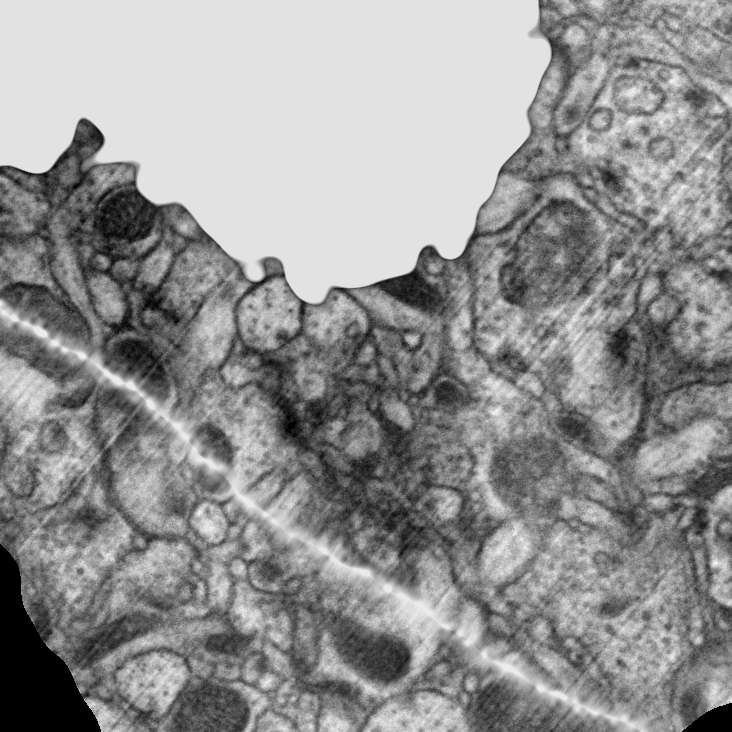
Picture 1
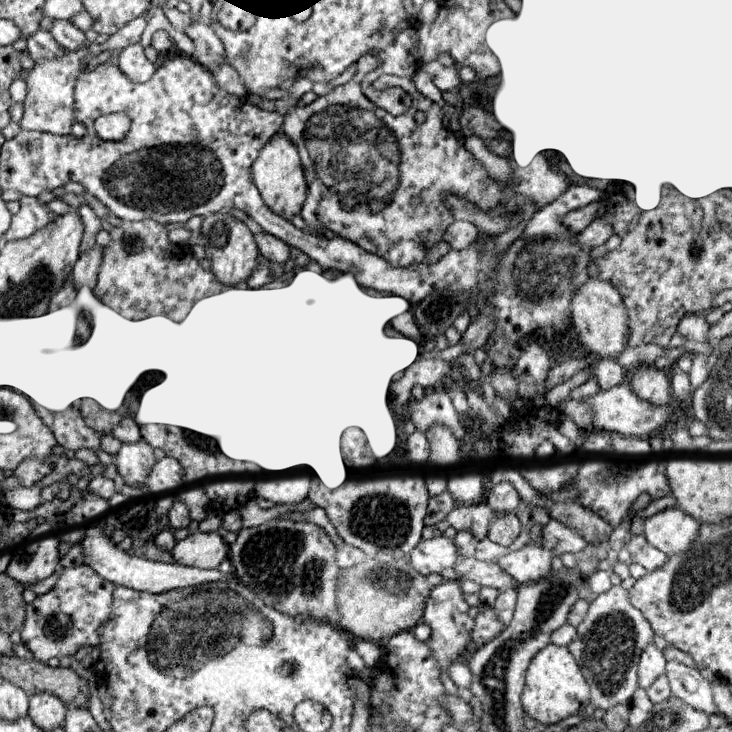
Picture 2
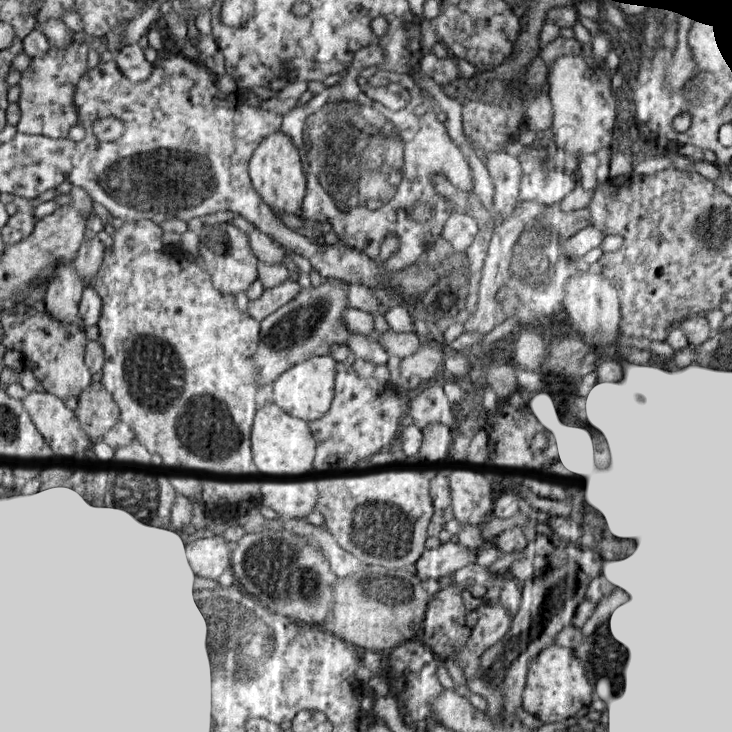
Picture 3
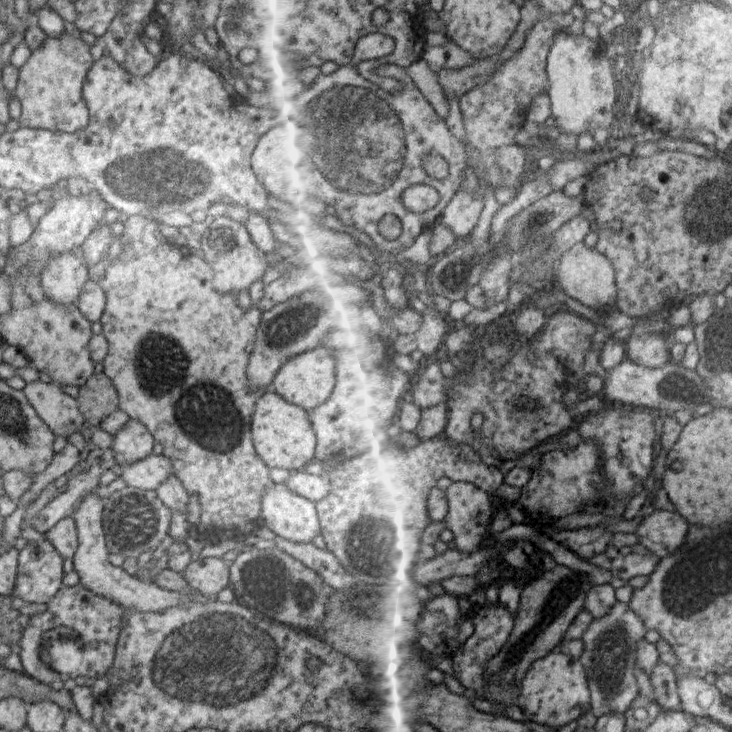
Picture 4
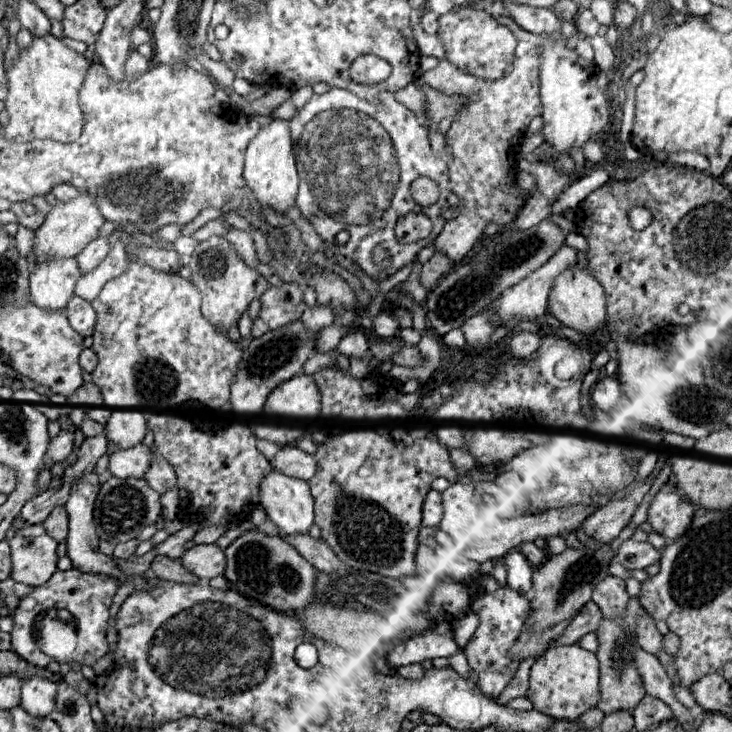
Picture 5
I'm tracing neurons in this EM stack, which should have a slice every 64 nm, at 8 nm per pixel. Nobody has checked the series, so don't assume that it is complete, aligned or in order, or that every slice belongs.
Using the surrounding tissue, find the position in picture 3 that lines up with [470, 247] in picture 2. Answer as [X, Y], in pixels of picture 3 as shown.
[467, 243]

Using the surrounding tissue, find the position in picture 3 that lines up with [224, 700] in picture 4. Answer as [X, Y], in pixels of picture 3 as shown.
[223, 689]

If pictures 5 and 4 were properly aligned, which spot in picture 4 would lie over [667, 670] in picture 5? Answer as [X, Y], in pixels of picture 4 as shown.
[658, 678]

